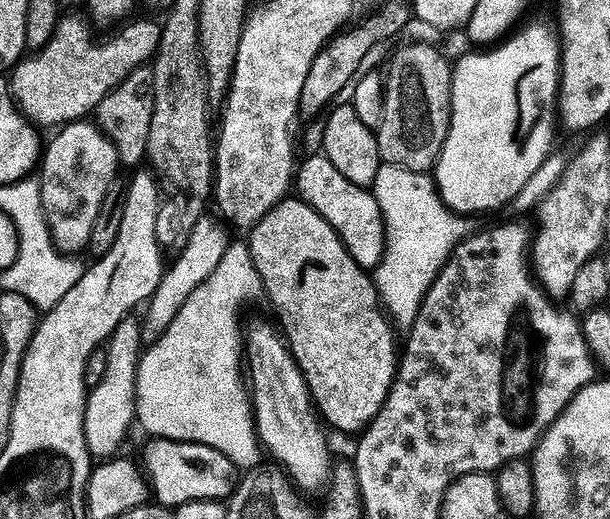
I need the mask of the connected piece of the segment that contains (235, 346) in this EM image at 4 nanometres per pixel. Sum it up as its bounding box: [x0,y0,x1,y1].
[136,241,265,472]

